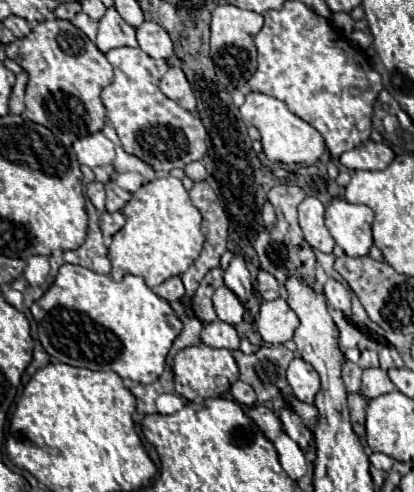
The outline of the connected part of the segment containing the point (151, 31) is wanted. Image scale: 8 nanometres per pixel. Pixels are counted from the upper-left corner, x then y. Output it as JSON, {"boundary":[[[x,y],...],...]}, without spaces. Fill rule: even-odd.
{"boundary":[[[142,22],[136,28],[136,40],[138,40],[138,46],[152,58],[166,60],[174,54],[168,32],[162,26],[158,26],[156,22]]]}

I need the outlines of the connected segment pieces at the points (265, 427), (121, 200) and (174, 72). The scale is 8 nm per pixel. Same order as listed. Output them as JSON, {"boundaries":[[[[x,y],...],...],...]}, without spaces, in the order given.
{"boundaries":[[[[252,406],[248,410],[248,416],[256,422],[256,426],[264,432],[264,436],[268,440],[274,440],[278,436],[278,432],[282,430],[282,424],[280,424],[280,418],[274,410],[266,408],[266,406]]],[[[114,180],[106,184],[106,210],[108,212],[118,212],[124,208],[124,204],[132,198],[130,192],[122,190]]],[[[172,66],[160,80],[160,90],[172,98],[176,104],[180,104],[182,108],[188,110],[196,110],[196,98],[192,92],[190,82],[186,80],[184,72],[178,66]]]]}

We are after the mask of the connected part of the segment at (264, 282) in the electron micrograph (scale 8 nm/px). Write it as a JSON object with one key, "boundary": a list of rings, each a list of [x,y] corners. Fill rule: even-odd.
{"boundary":[[[260,270],[256,276],[258,282],[258,292],[264,300],[274,300],[280,298],[280,282],[266,270]]]}

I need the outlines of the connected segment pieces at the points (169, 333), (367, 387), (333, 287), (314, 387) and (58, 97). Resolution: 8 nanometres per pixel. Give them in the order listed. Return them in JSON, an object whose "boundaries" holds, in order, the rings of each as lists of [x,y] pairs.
{"boundaries":[[[[74,264],[60,266],[56,280],[42,294],[42,298],[30,306],[30,312],[38,322],[40,344],[54,360],[90,370],[112,370],[120,378],[130,378],[140,384],[152,384],[160,378],[168,350],[182,330],[182,322],[170,304],[156,296],[138,276],[126,274],[120,282],[114,282],[110,276]]],[[[366,368],[362,374],[362,394],[364,398],[372,400],[378,398],[382,394],[394,392],[396,386],[392,384],[392,380],[388,378],[388,374],[380,368]]],[[[328,278],[324,284],[324,294],[334,310],[342,310],[342,312],[350,310],[350,292],[340,282]]],[[[296,356],[288,366],[288,384],[292,388],[292,394],[300,402],[308,404],[312,404],[314,394],[320,390],[320,378],[316,376],[316,370],[308,362],[300,360],[300,356]]],[[[42,20],[32,26],[28,36],[6,44],[4,52],[28,74],[24,114],[32,122],[50,128],[64,146],[70,146],[78,136],[88,136],[104,128],[106,108],[100,92],[112,82],[112,66],[84,32],[68,20]]]]}

